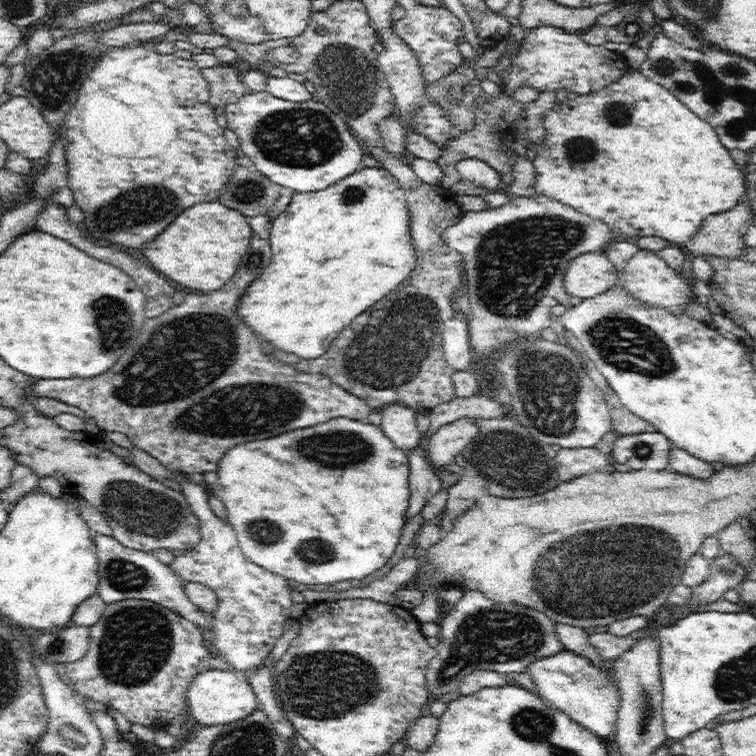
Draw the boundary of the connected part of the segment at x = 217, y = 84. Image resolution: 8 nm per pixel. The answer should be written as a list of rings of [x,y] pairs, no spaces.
[[[220,65],[201,69],[209,88],[209,103],[214,107],[223,107],[238,102],[246,92],[242,77],[233,71],[232,67]]]

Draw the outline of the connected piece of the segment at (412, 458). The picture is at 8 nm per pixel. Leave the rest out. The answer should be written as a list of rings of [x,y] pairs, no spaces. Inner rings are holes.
[[[419,444],[408,454],[409,459],[409,505],[405,524],[421,513],[422,508],[441,489],[435,468],[428,461],[428,453]]]

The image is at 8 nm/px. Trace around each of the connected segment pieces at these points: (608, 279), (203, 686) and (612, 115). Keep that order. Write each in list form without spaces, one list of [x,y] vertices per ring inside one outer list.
[[[587,252],[574,258],[566,268],[564,285],[570,296],[590,299],[611,290],[621,275],[603,252]]]
[[[210,668],[194,676],[186,690],[186,704],[196,726],[214,726],[236,722],[259,708],[259,700],[250,683],[234,670]]]
[[[639,69],[631,70],[616,80],[614,84],[598,90],[598,92],[590,92],[588,94],[580,94],[573,100],[566,99],[560,104],[555,104],[548,112],[546,112],[543,123],[545,129],[545,137],[542,139],[542,150],[538,152],[538,158],[534,158],[535,181],[534,190],[538,194],[552,197],[568,206],[574,207],[578,212],[584,212],[592,218],[598,218],[606,224],[610,224],[619,236],[660,236],[668,240],[671,244],[684,244],[690,237],[698,232],[698,228],[702,226],[700,222],[704,222],[706,216],[710,214],[718,214],[718,212],[726,212],[730,208],[734,208],[741,199],[744,199],[746,190],[744,169],[740,168],[730,153],[718,138],[712,126],[708,126],[702,118],[694,114],[677,96],[670,94],[670,91],[660,83],[654,82],[646,78]]]

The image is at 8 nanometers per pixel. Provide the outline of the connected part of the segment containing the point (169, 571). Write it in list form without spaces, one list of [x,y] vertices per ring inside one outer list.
[[[96,532],[94,543],[96,543],[96,557],[98,557],[99,586],[97,592],[106,604],[129,599],[148,600],[177,612],[199,628],[212,630],[214,613],[202,611],[198,605],[190,601],[184,589],[185,580],[178,577],[178,573],[170,565],[162,563],[151,552],[124,546],[113,536],[104,536]]]

